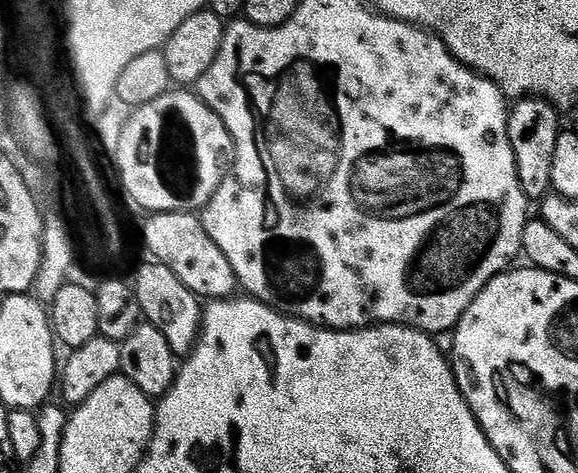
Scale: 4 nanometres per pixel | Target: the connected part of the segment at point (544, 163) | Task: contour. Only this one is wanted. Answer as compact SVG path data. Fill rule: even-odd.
M522 98L509 109L508 138L512 142L512 154L516 154L516 174L527 201L541 202L551 195L552 154L556 150L556 138L560 131L558 125L559 109L546 100Z

